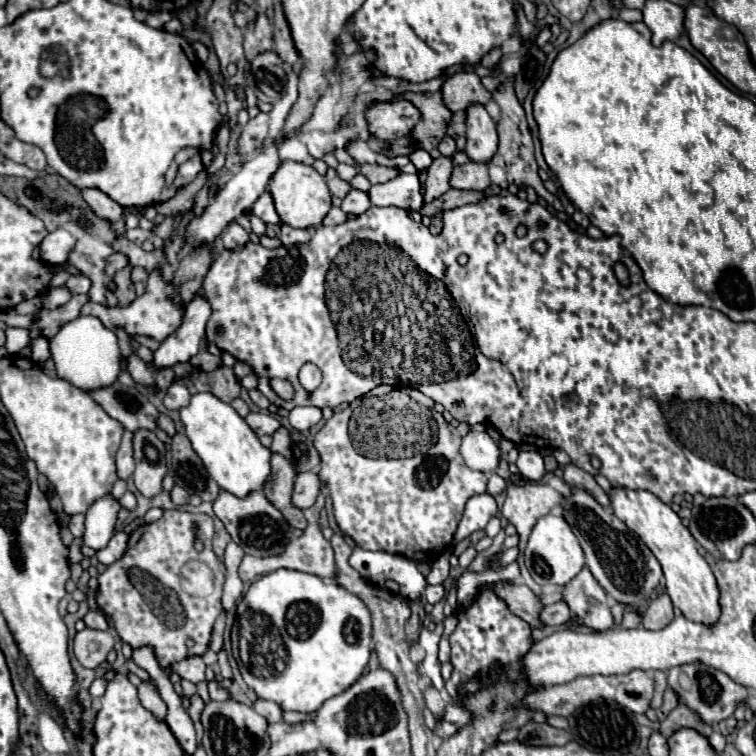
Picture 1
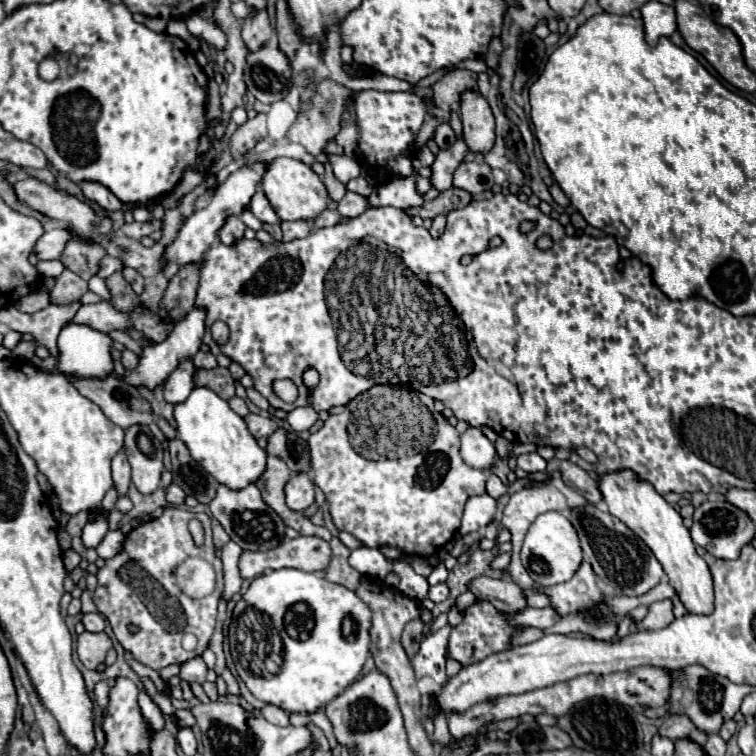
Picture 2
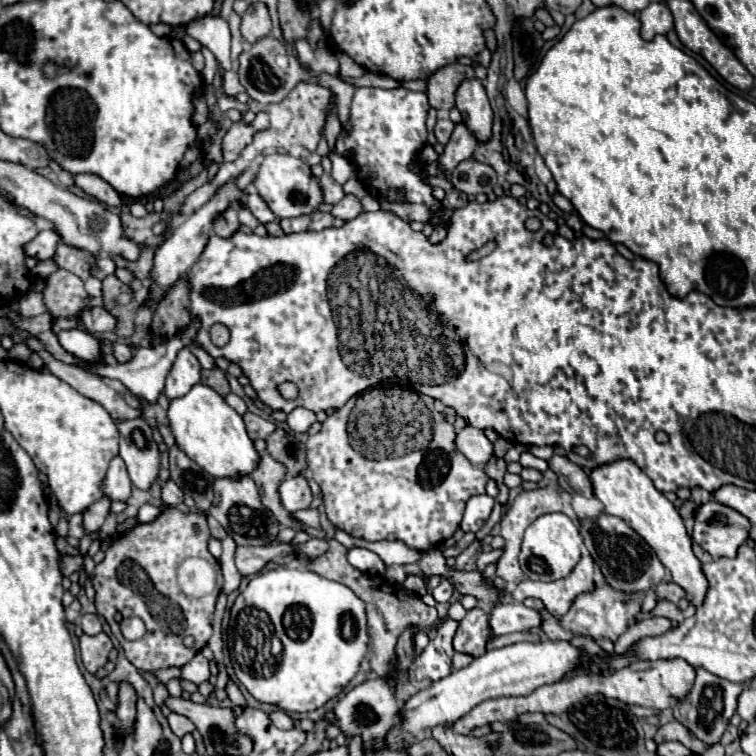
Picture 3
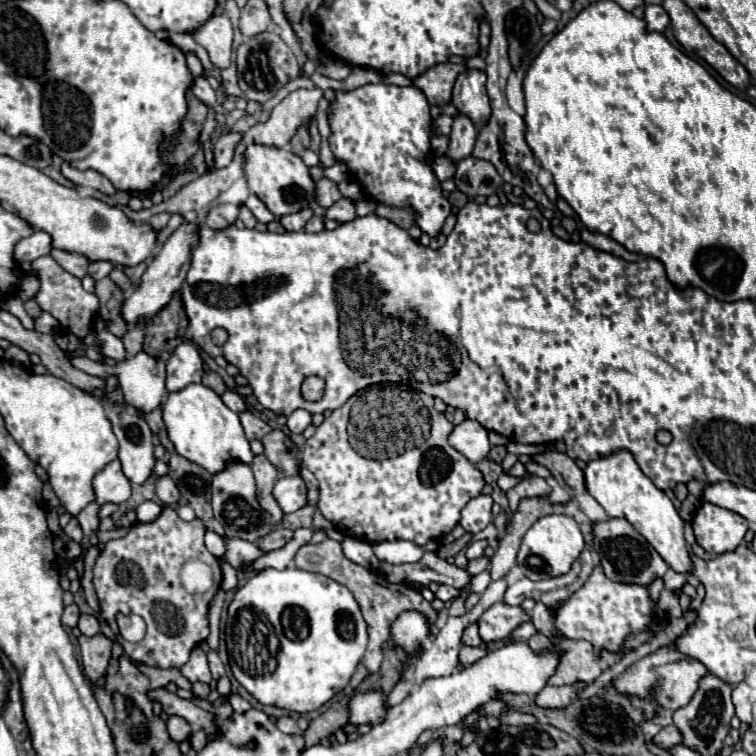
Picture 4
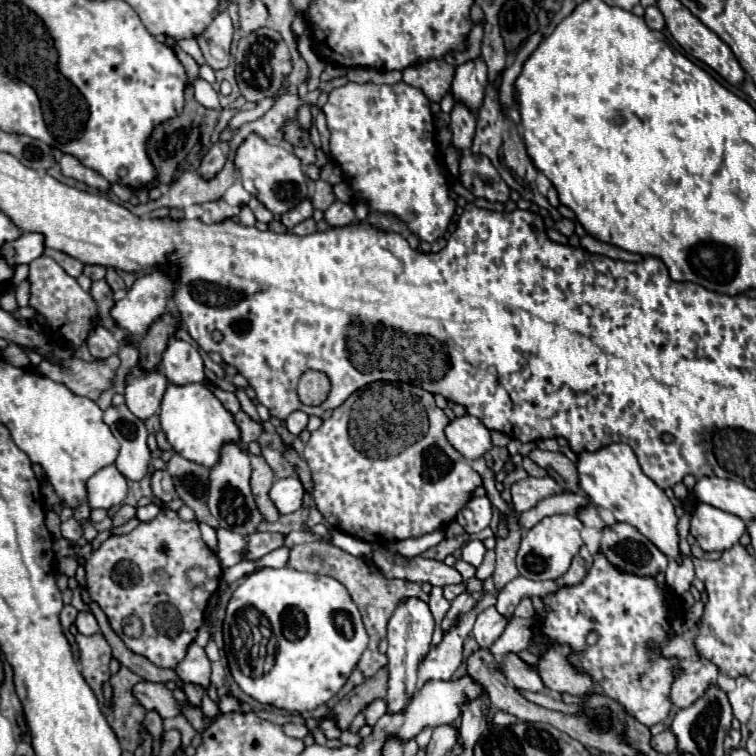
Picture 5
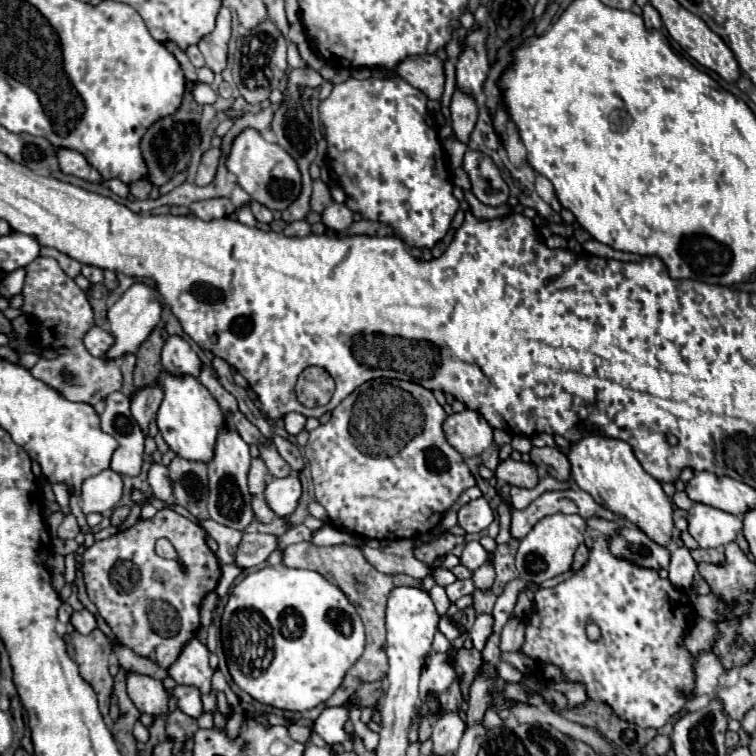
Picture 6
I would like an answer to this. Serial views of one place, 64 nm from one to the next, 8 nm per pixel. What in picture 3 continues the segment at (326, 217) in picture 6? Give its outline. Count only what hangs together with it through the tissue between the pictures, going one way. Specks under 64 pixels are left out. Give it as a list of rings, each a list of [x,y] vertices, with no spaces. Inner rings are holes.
[[[344,196],[338,204],[334,204],[332,206],[332,216],[334,218],[340,218],[340,220],[352,220],[352,218],[356,218],[358,214],[360,214],[360,210],[362,210],[362,206],[360,206],[360,200],[356,198],[356,196]]]

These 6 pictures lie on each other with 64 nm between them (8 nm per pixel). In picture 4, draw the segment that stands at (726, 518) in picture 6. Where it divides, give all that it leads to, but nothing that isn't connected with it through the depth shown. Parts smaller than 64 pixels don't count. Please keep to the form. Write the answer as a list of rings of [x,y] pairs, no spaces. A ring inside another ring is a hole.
[[[702,502],[702,506],[694,514],[692,528],[696,542],[706,552],[724,554],[734,550],[742,542],[748,530],[748,522],[730,510]]]

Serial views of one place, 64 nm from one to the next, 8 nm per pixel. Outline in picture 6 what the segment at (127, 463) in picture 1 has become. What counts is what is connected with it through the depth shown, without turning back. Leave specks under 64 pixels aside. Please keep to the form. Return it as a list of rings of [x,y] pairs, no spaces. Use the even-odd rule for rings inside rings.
[[[104,470],[98,476],[90,476],[86,480],[86,492],[82,490],[82,512],[106,512],[116,506],[123,493],[123,480],[114,470]]]

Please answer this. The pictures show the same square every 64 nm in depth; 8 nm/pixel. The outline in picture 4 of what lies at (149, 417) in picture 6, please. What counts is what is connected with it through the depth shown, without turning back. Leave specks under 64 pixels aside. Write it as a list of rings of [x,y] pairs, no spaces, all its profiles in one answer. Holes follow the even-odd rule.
[[[140,352],[136,354],[134,358],[126,358],[114,366],[106,366],[106,364],[98,364],[90,358],[82,358],[82,356],[76,356],[76,358],[70,358],[70,362],[86,372],[86,374],[92,374],[92,376],[108,376],[108,374],[116,374],[118,380],[120,380],[120,386],[122,386],[122,394],[124,394],[124,402],[132,408],[136,408],[138,412],[152,412],[156,410],[160,404],[162,404],[162,396],[166,392],[166,370],[164,370],[164,360],[156,360],[152,356],[148,356],[146,352]]]

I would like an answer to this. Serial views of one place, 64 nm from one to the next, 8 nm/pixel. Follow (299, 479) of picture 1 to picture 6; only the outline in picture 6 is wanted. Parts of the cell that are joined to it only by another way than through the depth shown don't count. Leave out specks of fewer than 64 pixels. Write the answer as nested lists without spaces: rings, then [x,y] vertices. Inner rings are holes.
[[[290,474],[286,478],[270,478],[264,490],[264,498],[276,516],[286,518],[296,510],[300,492],[300,480],[294,474]]]

